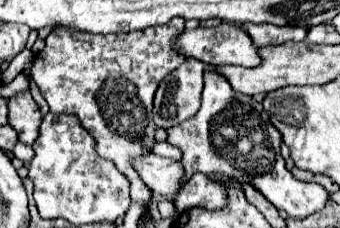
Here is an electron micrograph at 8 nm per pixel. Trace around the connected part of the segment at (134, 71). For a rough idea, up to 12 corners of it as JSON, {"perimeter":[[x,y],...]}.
{"perimeter":[[184,18],[128,34],[52,30],[32,80],[96,152],[152,192],[152,94]]}

